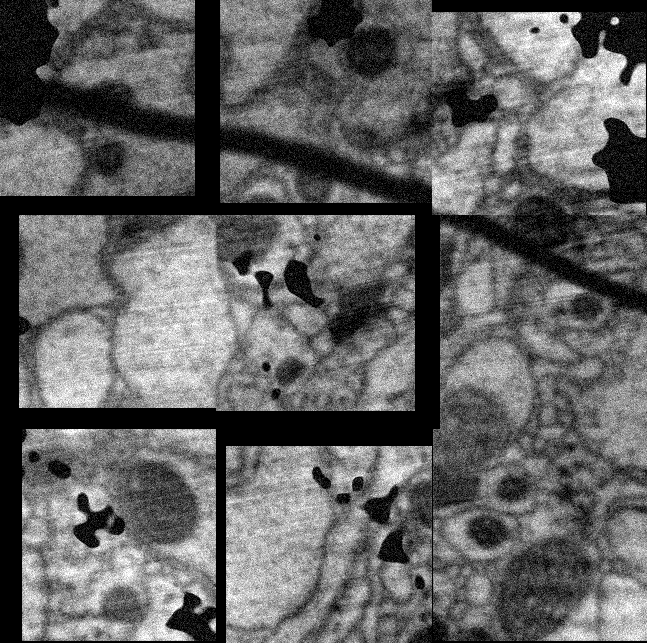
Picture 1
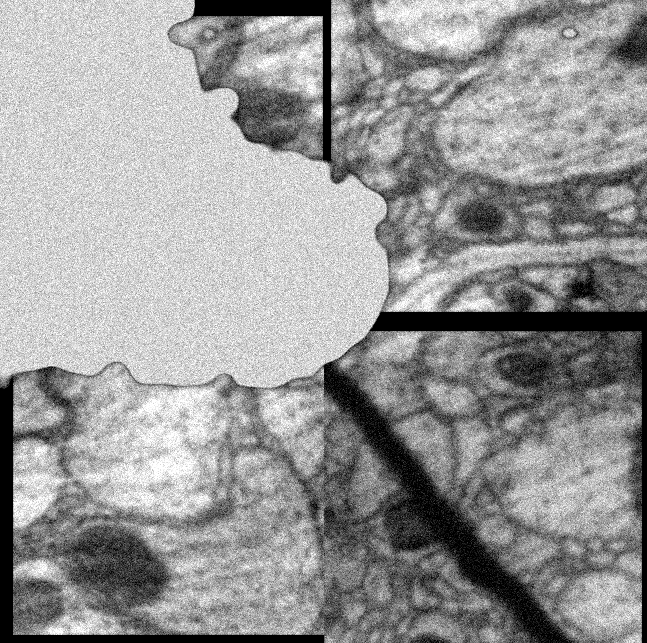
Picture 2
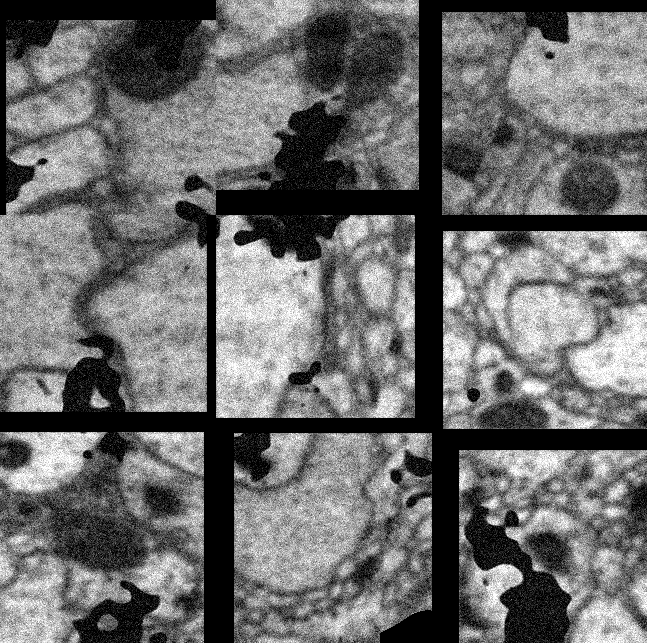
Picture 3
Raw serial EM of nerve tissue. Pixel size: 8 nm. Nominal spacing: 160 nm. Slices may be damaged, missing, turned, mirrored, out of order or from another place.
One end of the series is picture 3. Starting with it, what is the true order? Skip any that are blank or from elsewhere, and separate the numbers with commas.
3, 2, 1

